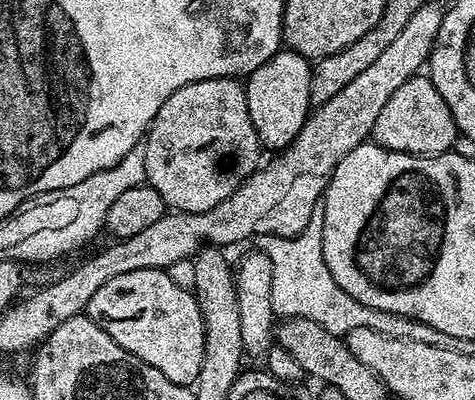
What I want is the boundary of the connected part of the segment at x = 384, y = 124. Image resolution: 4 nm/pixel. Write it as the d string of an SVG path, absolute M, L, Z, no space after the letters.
M418 76L407 80L383 104L379 117L375 119L372 141L388 150L398 150L404 154L418 154L420 158L430 158L448 154L458 140L457 125L447 108L447 100L439 96L439 88L428 76Z

